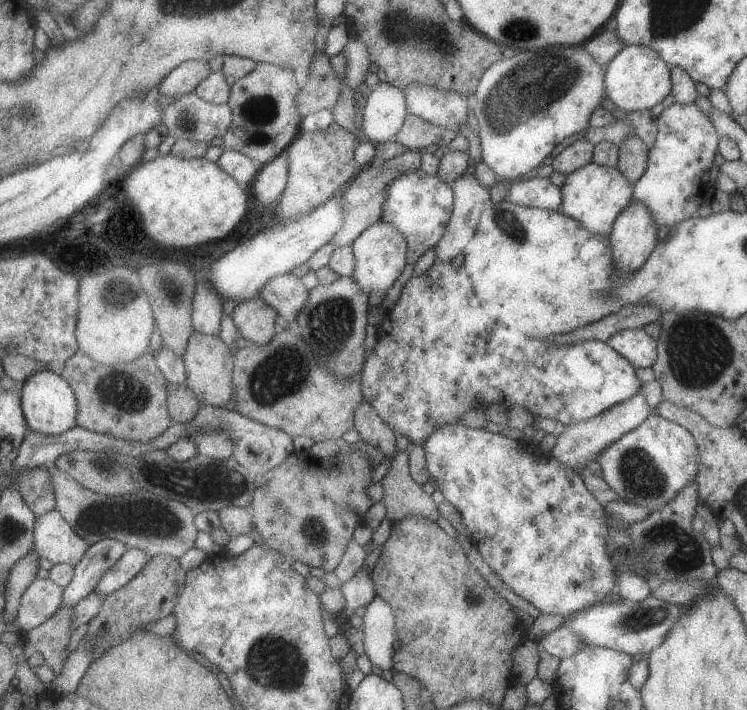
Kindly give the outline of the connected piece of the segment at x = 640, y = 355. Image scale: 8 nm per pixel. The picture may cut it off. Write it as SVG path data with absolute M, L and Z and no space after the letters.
M642 328L619 329L606 343L635 369L651 367L655 362L657 343Z

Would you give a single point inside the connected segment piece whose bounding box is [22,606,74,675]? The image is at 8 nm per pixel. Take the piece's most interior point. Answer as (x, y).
(52, 639)

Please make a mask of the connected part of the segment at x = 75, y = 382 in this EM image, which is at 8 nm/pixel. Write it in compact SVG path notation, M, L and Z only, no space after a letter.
M78 352L66 362L61 374L75 389L77 420L83 428L120 439L148 442L173 424L168 407L171 384L151 352L133 362L115 366L97 363L89 355Z

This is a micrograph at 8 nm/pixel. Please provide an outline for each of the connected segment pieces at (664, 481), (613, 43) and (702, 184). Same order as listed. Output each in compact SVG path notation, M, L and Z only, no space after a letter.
M653 411L639 426L610 442L596 456L600 477L609 488L628 504L637 504L649 512L671 502L698 471L699 449L694 438L677 423L668 421Z
M612 22L603 26L597 34L586 40L582 45L598 63L604 66L617 54L626 44L616 33Z
M674 102L656 117L657 134L648 150L643 174L632 185L632 198L642 202L656 225L672 227L697 215L709 194L709 168L718 152L718 134L695 103Z

